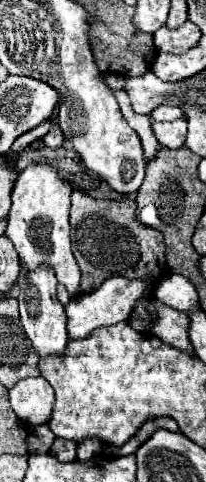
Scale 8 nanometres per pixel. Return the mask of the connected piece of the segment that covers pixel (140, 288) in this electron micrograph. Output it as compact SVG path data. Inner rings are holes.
M115 275L115 277L109 277L105 279L105 283L89 293L89 295L79 295L75 299L71 299L71 303L65 307L67 311L67 335L69 339L87 339L95 329L99 327L107 327L107 325L115 325L115 323L121 323L121 321L127 321L129 315L131 315L131 309L135 305L137 299L141 299L143 291L145 291L145 281L143 279L137 279L137 281L129 281L127 277L121 277L121 275Z

